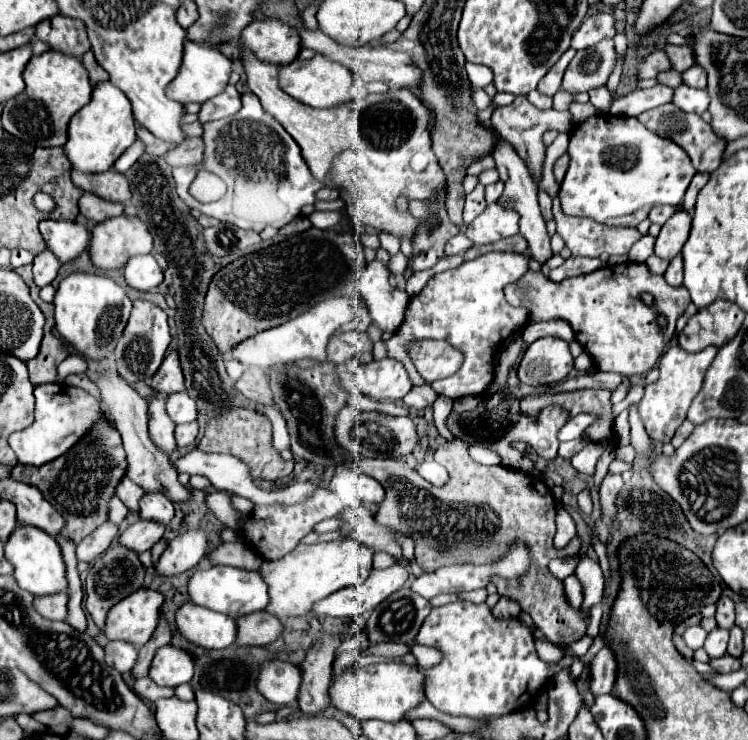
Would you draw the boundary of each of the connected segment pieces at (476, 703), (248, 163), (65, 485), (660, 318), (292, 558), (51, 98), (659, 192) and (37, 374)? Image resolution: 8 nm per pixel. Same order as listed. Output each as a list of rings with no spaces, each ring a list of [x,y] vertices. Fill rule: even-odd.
[[[459,601],[459,603],[451,603],[451,605],[443,605],[443,607],[433,607],[427,621],[421,625],[417,637],[413,641],[409,641],[407,645],[413,647],[417,643],[437,647],[445,655],[439,669],[427,671],[427,683],[429,683],[427,699],[433,703],[435,709],[439,709],[443,713],[463,715],[463,717],[473,717],[473,719],[501,717],[501,715],[521,709],[525,699],[533,697],[539,689],[543,689],[555,671],[559,671],[561,667],[567,667],[571,663],[569,657],[565,657],[555,667],[545,665],[535,653],[531,629],[521,627],[521,623],[517,619],[495,619],[491,615],[491,609],[485,603],[475,605],[469,601]]]
[[[245,93],[241,101],[243,107],[235,115],[203,123],[203,167],[225,181],[227,193],[215,203],[203,205],[195,201],[189,193],[189,185],[197,175],[197,167],[173,169],[177,193],[189,209],[199,209],[201,213],[215,217],[223,223],[233,223],[241,229],[251,229],[255,233],[261,233],[265,227],[281,229],[299,215],[301,207],[313,205],[317,201],[315,193],[325,187],[325,183],[317,181],[311,175],[305,159],[301,157],[299,145],[281,127],[279,121],[263,111],[257,95]]]
[[[109,419],[95,423],[65,455],[41,465],[17,465],[13,477],[17,481],[29,483],[41,491],[41,495],[63,515],[65,525],[61,537],[79,545],[83,537],[95,531],[109,519],[109,499],[115,495],[117,485],[125,477],[127,459],[121,445],[119,431],[111,425]]]
[[[621,263],[621,265],[605,265],[593,273],[577,275],[563,279],[561,283],[553,283],[547,279],[541,271],[527,271],[519,281],[505,287],[505,297],[515,307],[527,307],[531,309],[529,321],[549,321],[549,319],[563,319],[567,321],[573,331],[575,339],[581,343],[581,347],[593,357],[593,363],[599,371],[613,371],[623,377],[641,375],[655,367],[661,353],[669,345],[677,319],[685,313],[689,305],[689,293],[687,289],[671,289],[663,281],[663,277],[651,275],[647,271],[647,265],[639,263]]]
[[[339,539],[331,543],[297,545],[289,555],[261,565],[261,577],[269,585],[267,611],[277,617],[301,617],[311,611],[315,601],[349,587],[363,583],[373,569],[375,551],[355,539]]]
[[[47,51],[35,55],[23,71],[25,90],[29,97],[13,97],[5,103],[1,123],[7,133],[39,147],[61,147],[67,143],[67,129],[71,117],[89,103],[91,81],[79,57],[65,55],[61,51]]]
[[[593,115],[569,131],[569,169],[560,184],[561,209],[609,227],[637,227],[655,205],[679,205],[695,169],[673,141],[651,133],[635,117]]]
[[[21,273],[21,277],[25,279],[25,283],[31,289],[31,299],[37,303],[37,307],[43,311],[47,323],[45,323],[45,337],[39,349],[39,355],[31,361],[27,361],[29,367],[29,375],[31,375],[31,383],[33,385],[41,385],[41,383],[57,383],[57,365],[69,355],[67,345],[55,337],[53,329],[55,329],[55,321],[53,321],[53,303],[45,303],[39,297],[39,287],[33,283],[31,273]]]

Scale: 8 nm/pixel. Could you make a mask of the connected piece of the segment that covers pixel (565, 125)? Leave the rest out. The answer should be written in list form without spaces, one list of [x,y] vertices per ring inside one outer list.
[[[517,97],[511,105],[497,107],[493,111],[491,123],[497,129],[497,133],[515,147],[515,151],[519,153],[519,157],[525,161],[525,165],[527,165],[527,169],[531,173],[531,179],[535,181],[535,185],[539,185],[541,183],[541,175],[543,175],[543,161],[545,161],[543,133],[549,131],[549,129],[555,129],[559,133],[567,133],[571,129],[571,125],[573,125],[573,117],[571,117],[569,111],[555,111],[555,109],[539,111],[539,109],[535,109],[527,101],[527,97]]]

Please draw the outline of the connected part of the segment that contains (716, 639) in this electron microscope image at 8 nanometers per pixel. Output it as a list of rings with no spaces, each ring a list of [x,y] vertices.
[[[715,627],[713,631],[709,631],[703,649],[709,653],[709,657],[721,657],[727,651],[727,641],[729,641],[729,631]]]

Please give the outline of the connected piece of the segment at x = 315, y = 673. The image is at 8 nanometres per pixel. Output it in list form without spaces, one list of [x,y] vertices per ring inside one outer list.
[[[325,635],[309,653],[301,665],[303,685],[299,691],[299,709],[305,715],[321,715],[329,707],[329,685],[331,685],[331,665],[335,651],[339,647],[339,637]]]

